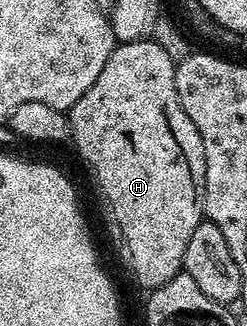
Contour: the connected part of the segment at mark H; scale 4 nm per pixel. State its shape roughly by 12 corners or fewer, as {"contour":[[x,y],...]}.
{"contour":[[161,44],[69,111],[147,292],[204,221],[205,148]]}

